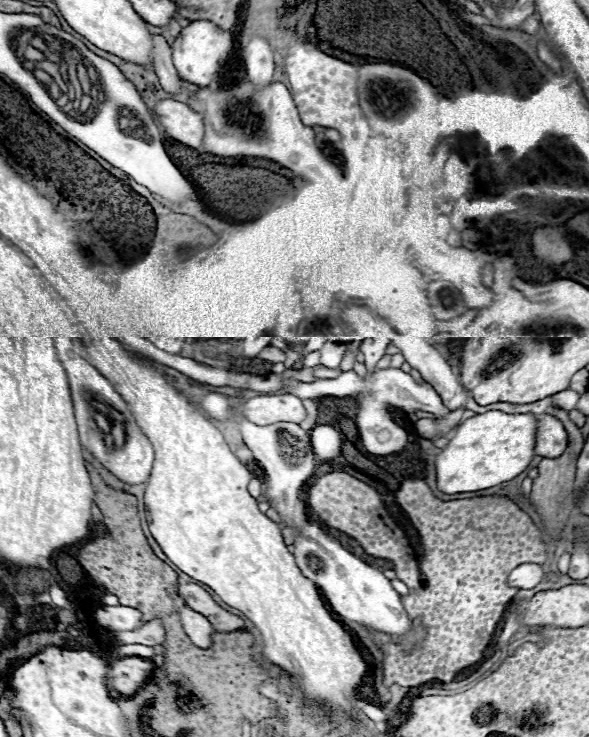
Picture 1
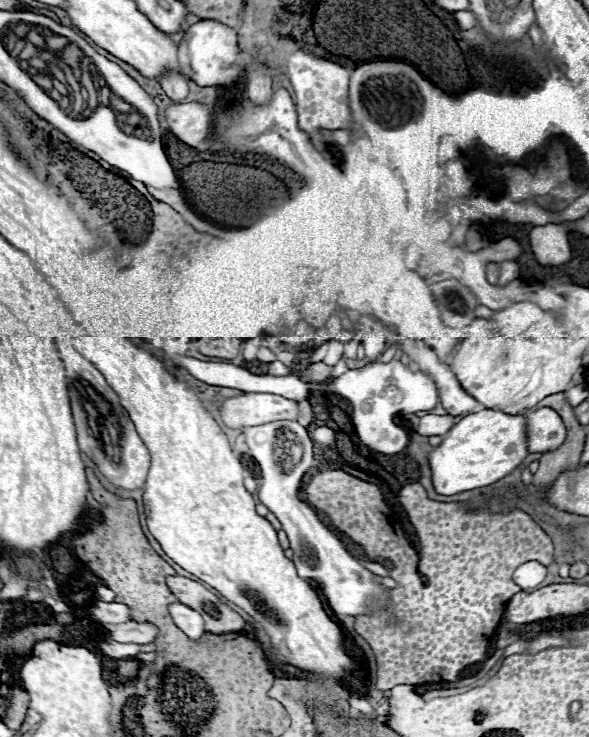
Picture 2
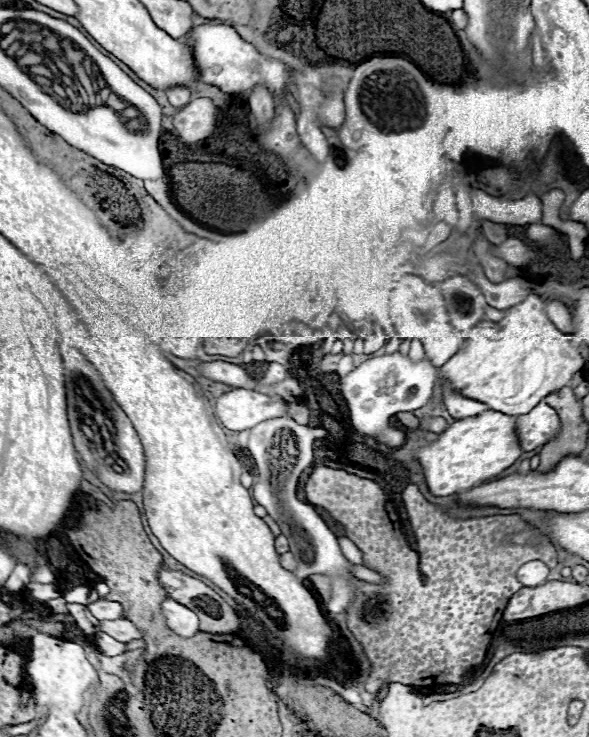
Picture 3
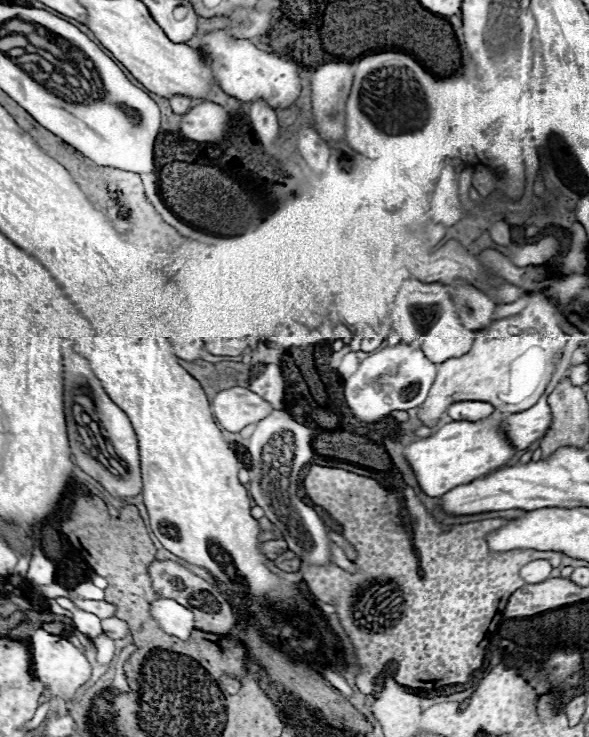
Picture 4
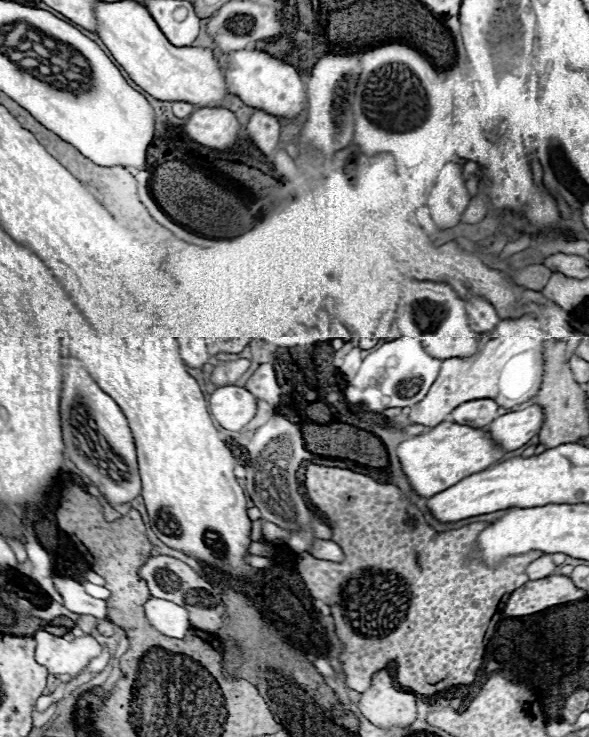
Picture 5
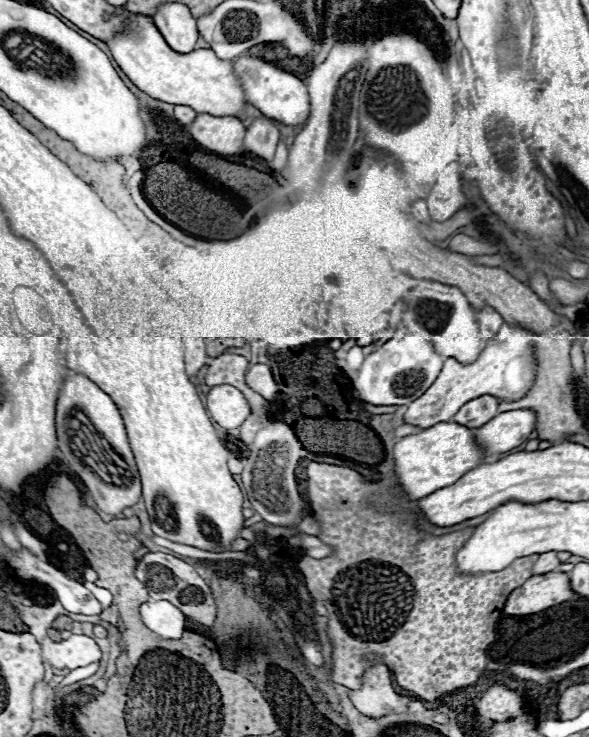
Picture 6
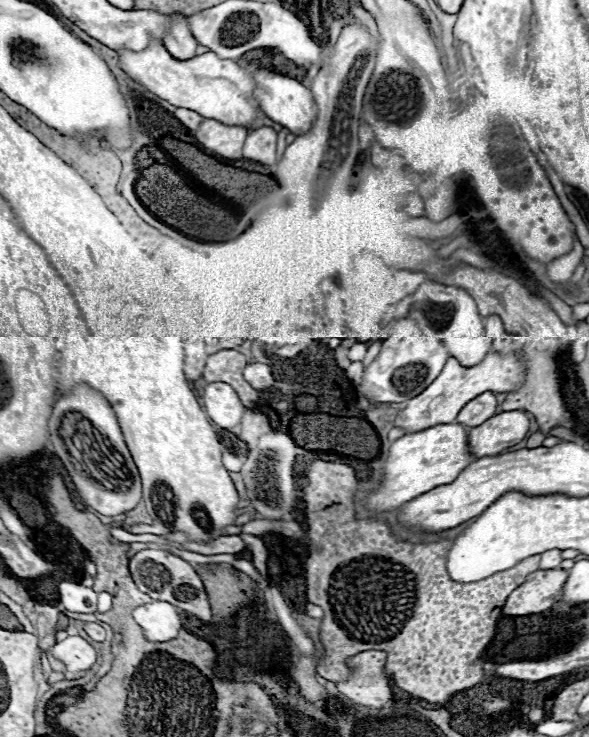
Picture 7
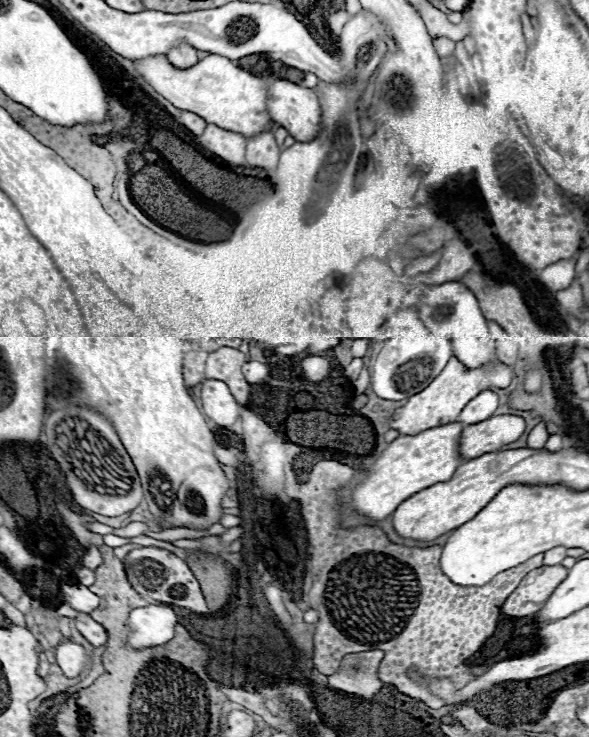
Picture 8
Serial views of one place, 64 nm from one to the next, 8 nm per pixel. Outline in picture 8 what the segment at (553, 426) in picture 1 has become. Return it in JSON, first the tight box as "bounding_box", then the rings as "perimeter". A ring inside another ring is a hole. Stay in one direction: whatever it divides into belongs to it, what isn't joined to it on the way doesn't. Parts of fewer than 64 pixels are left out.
{"bounding_box":[460,414,526,458],"perimeter":[[[516,414],[492,416],[480,424],[470,424],[464,428],[460,438],[462,458],[478,458],[488,452],[498,452],[502,446],[516,442],[526,430],[526,422]]]}

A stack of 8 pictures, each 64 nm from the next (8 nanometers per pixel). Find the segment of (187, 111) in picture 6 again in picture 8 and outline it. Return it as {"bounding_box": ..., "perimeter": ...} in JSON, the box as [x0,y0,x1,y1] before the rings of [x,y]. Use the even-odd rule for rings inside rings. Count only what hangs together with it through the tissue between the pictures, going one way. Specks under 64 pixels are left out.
{"bounding_box":[180,110,206,136],"perimeter":[[[186,110],[180,114],[180,122],[182,122],[190,132],[194,132],[196,136],[200,136],[202,130],[206,128],[206,122],[204,122],[198,114],[192,114],[192,112],[186,112]]]}

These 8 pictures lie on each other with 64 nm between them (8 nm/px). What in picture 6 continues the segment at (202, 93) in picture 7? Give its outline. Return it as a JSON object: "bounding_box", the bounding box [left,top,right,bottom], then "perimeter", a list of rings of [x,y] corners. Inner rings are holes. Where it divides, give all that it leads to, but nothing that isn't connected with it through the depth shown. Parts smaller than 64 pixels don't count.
{"bounding_box":[106,6,246,116],"perimeter":[[[116,6],[116,14],[132,20],[134,28],[116,32],[106,44],[112,50],[118,66],[142,92],[156,100],[184,104],[196,112],[206,112],[212,116],[238,116],[244,110],[246,100],[234,76],[232,62],[216,58],[210,48],[196,48],[188,54],[176,54],[176,50],[164,42],[162,34],[146,14],[130,12],[126,6]]]}

